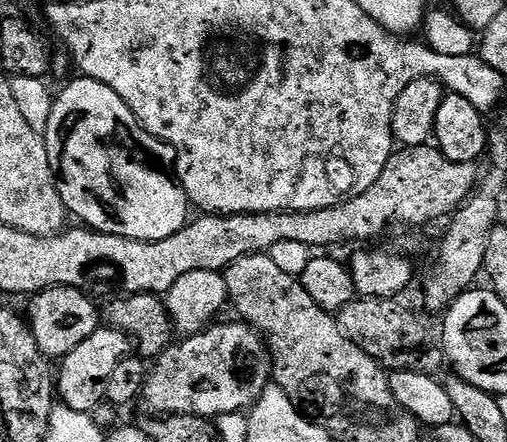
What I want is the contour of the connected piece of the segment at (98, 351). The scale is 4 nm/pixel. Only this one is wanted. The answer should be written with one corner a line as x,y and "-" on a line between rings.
99,327
75,351
71,351
66,357
60,358
59,368
55,373
55,389
60,400
71,411
83,411
93,413
100,405
103,405
107,395
107,379
111,379
111,371
115,371
115,363
119,363
124,357
130,356
131,339
116,327

